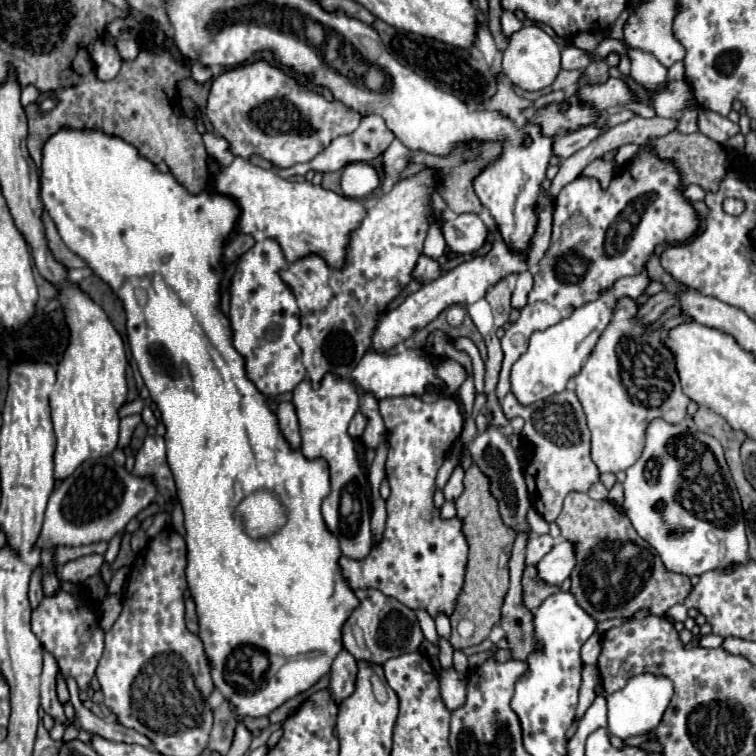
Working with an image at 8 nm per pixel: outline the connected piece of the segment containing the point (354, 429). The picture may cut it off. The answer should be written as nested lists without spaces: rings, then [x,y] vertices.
[[[356,412],[356,416],[352,418],[352,422],[350,422],[350,426],[348,426],[348,434],[352,436],[352,438],[358,438],[358,436],[362,436],[362,432],[364,432],[364,428],[366,428],[366,418],[360,414],[360,412]]]

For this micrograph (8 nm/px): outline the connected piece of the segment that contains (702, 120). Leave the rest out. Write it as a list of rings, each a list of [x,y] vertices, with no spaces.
[[[700,108],[700,116],[698,116],[698,130],[702,134],[706,134],[708,138],[716,140],[718,144],[726,144],[734,134],[740,132],[740,127],[734,122],[730,122],[728,118],[712,112],[712,110],[706,110],[706,108]]]

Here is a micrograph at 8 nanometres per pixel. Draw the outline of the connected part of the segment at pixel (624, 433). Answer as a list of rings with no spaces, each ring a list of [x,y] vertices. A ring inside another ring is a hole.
[[[620,300],[612,308],[612,320],[582,370],[574,376],[576,396],[592,432],[592,460],[600,472],[630,468],[644,448],[644,432],[654,418],[680,424],[686,418],[690,398],[684,396],[672,352],[662,342],[662,330],[650,332],[636,320],[636,300]],[[620,350],[620,358],[618,352]]]

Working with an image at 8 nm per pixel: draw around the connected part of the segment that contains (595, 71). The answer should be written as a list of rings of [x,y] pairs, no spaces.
[[[604,60],[598,62],[590,62],[588,68],[584,70],[584,76],[580,78],[580,82],[588,82],[588,84],[604,84],[604,80],[610,78],[610,66]]]

